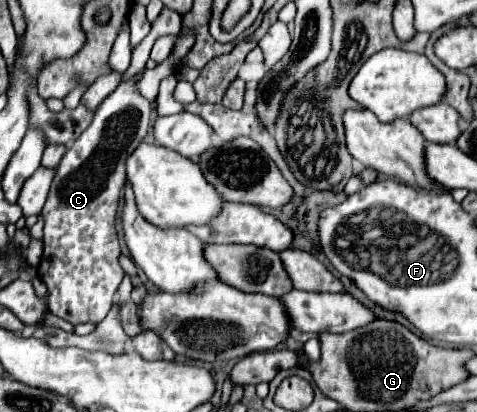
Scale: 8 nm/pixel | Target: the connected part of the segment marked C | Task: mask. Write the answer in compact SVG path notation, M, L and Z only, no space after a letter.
M144 70L124 80L98 106L92 124L62 156L42 208L44 254L38 266L38 278L48 288L50 312L74 326L102 322L124 278L124 270L118 264L120 244L114 216L120 190L126 184L124 162L150 128L150 102L136 88Z

